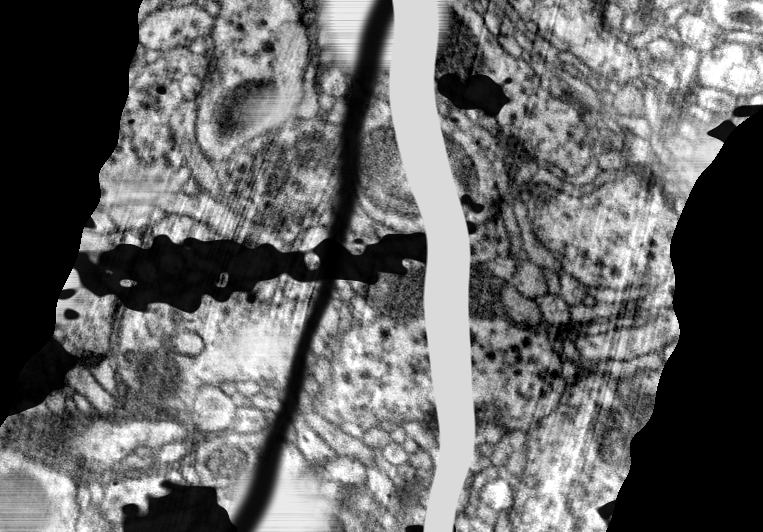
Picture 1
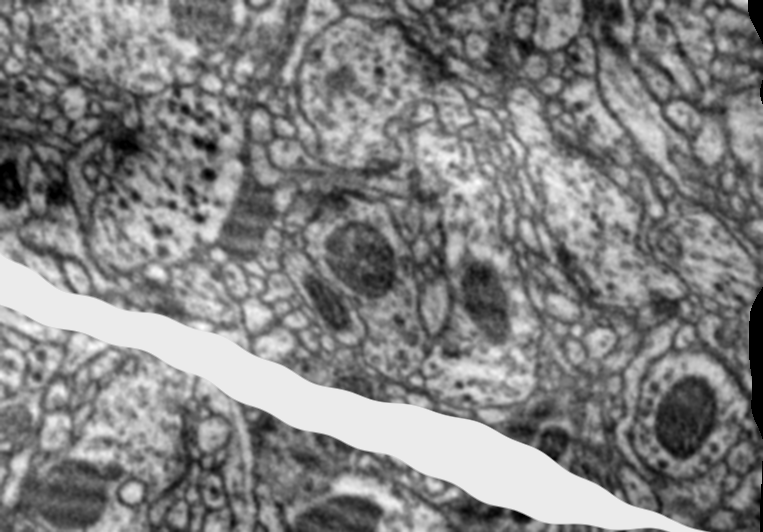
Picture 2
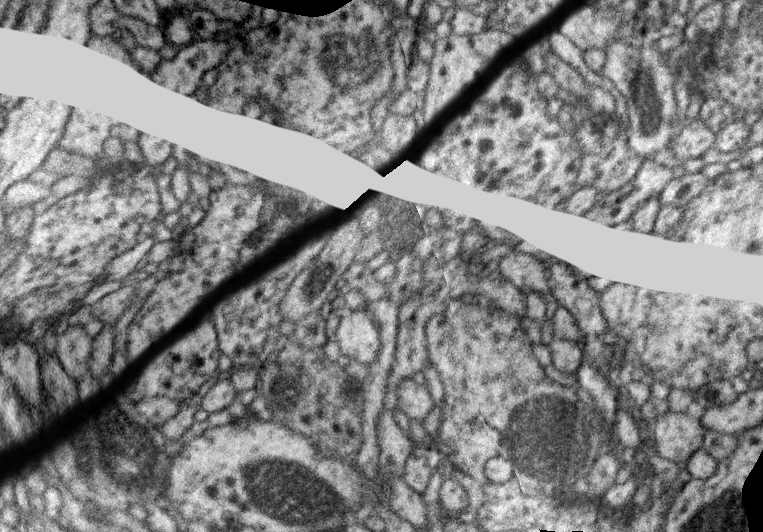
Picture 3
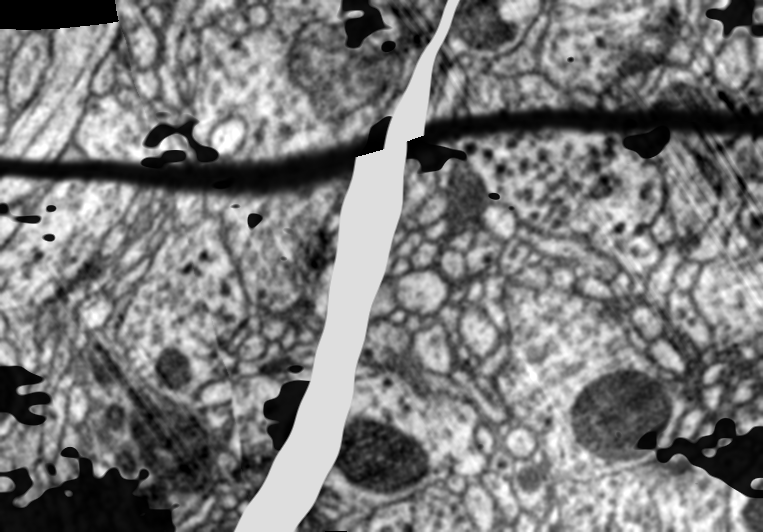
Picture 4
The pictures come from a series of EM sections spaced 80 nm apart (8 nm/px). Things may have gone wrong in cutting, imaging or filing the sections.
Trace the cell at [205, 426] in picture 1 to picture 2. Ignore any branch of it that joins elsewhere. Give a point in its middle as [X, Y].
[54, 434]

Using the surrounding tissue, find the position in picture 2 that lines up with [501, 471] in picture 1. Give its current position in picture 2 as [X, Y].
[101, 102]

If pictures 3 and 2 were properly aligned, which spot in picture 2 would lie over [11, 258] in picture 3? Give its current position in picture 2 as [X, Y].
[664, 252]

